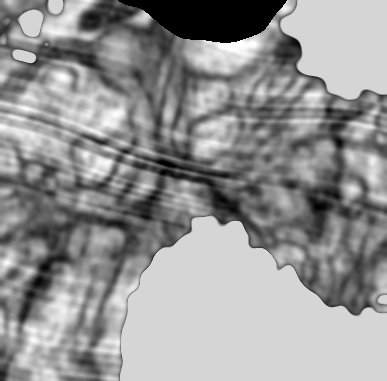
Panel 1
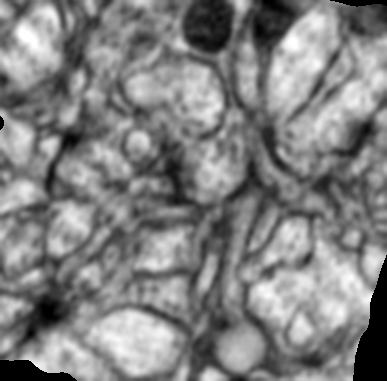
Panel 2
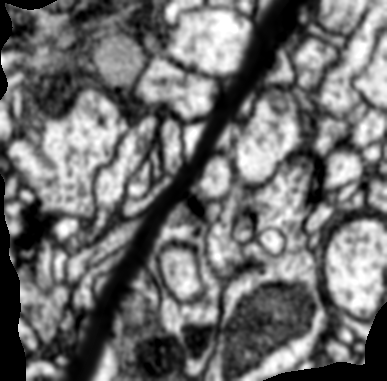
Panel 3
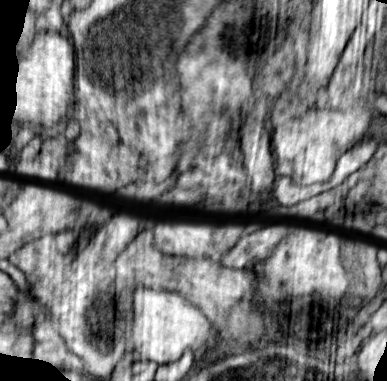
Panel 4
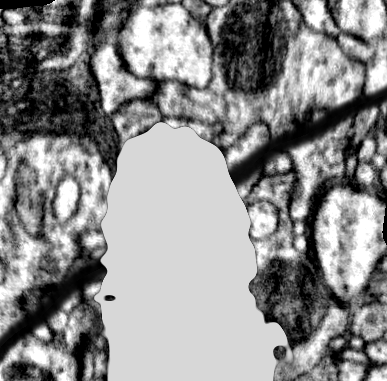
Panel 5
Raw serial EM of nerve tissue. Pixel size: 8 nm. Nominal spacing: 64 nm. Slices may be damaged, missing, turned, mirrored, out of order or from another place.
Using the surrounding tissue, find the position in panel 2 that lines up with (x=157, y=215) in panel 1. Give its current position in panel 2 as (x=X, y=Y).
(x=239, y=165)

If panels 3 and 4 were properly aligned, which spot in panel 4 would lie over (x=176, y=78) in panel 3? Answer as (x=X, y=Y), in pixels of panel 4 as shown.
(x=199, y=295)

